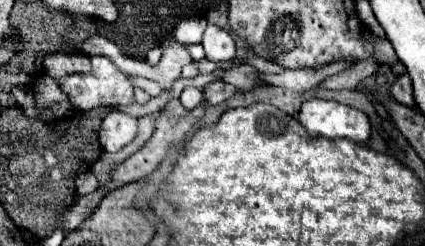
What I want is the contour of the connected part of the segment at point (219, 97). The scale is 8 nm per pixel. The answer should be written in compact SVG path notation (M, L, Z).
M213 81L213 83L209 83L209 85L203 89L203 97L205 97L205 101L211 103L211 105L219 105L219 103L223 103L225 99L233 97L235 93L237 93L237 89L235 89L233 85L229 85L229 83L223 83L223 81Z

